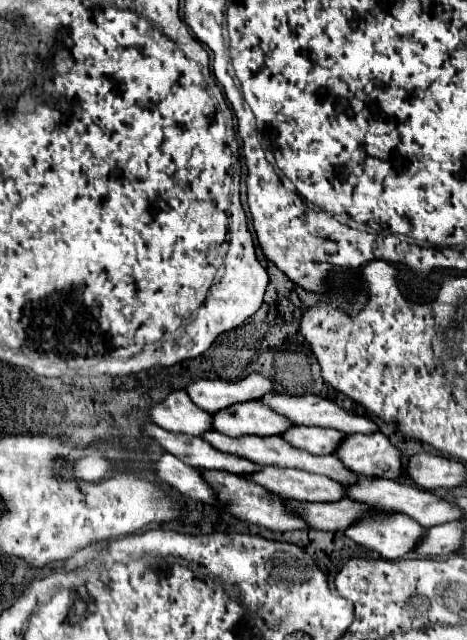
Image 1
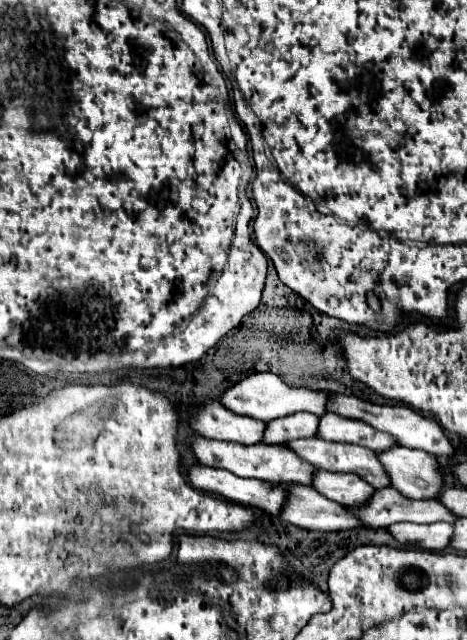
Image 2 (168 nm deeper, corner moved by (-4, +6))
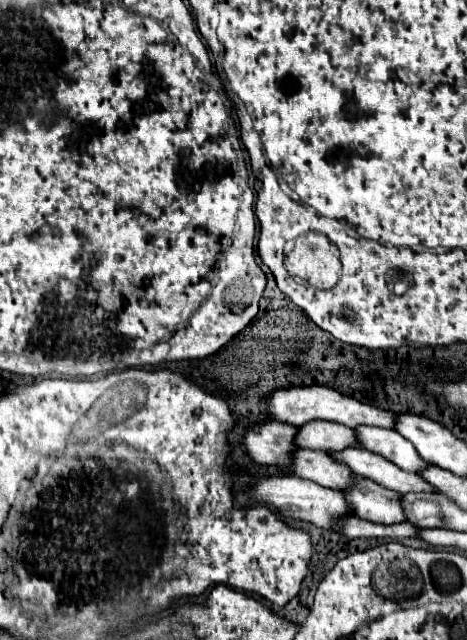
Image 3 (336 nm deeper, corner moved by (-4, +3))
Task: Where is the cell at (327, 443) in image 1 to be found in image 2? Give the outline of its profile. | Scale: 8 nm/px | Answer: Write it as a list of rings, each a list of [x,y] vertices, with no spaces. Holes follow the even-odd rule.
[[[327,413],[321,417],[321,431],[319,437],[325,441],[337,441],[337,443],[355,443],[361,447],[367,447],[375,453],[389,451],[393,445],[399,445],[389,433],[373,429],[365,421],[357,419],[345,419],[337,413]]]

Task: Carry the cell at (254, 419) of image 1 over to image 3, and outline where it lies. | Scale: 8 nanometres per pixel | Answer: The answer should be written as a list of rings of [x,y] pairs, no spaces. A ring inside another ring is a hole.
[[[315,420],[297,428],[295,446],[329,452],[329,450],[343,450],[349,446],[357,446],[357,440],[355,440],[355,432],[347,426],[327,420]]]

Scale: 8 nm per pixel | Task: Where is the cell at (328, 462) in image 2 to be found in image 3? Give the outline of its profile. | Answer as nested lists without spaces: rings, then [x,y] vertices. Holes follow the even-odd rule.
[[[349,448],[339,452],[329,452],[335,462],[347,464],[355,476],[369,478],[389,490],[397,490],[399,494],[407,492],[433,492],[433,488],[413,472],[405,472],[393,462],[381,458],[363,448]]]

